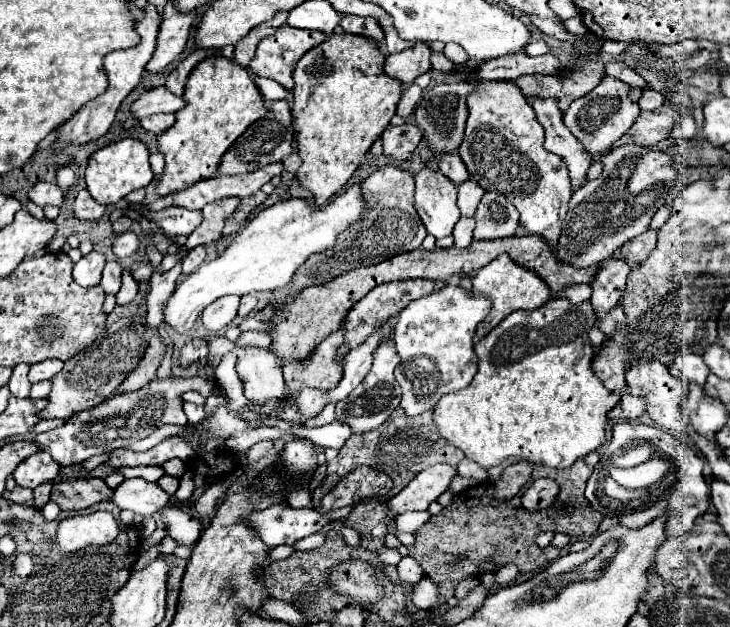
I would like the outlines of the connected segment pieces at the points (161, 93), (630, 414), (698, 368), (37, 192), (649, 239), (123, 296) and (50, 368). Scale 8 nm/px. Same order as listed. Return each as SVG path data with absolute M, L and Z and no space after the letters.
M157 87L143 93L131 107L131 113L137 119L155 115L155 113L177 113L185 107L185 99L169 93L167 87Z
M623 395L621 403L609 413L611 421L635 421L637 417L641 417L645 413L645 403L639 397L633 395Z
M695 353L677 355L675 363L669 367L669 373L673 373L673 377L677 377L685 383L699 383L701 387L705 385L705 379L709 375L703 357L695 355Z
M35 183L29 189L29 199L39 207L45 207L45 205L61 207L65 201L65 191L55 183Z
M645 231L621 247L621 257L625 261L629 261L631 267L639 265L641 261L647 259L647 255L655 247L655 243L657 243L657 231Z
M125 267L125 271L123 271L123 285L121 285L121 291L117 293L117 305L127 305L127 303L131 303L133 299L135 299L135 295L137 295L137 281L133 279L133 275L131 275L131 269L129 267Z
M47 359L43 363L35 363L35 365L31 365L29 381L39 383L39 381L45 381L45 379L51 379L61 369L63 369L63 361L59 361L59 359Z

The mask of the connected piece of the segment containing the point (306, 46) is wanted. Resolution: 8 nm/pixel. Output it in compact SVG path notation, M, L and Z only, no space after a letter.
M281 25L275 35L263 39L257 47L257 55L249 65L249 71L259 77L269 77L281 83L287 91L293 89L295 63L313 47L325 41L321 31L303 31L291 25Z

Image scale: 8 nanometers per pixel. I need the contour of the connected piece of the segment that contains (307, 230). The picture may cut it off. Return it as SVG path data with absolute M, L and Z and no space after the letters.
M353 185L347 189L347 193L339 195L333 203L325 205L323 209L303 199L289 199L259 211L231 239L231 243L217 259L203 263L199 269L195 269L183 281L177 283L175 291L163 305L165 325L177 333L187 333L191 331L201 311L219 297L241 297L249 293L285 287L291 281L297 267L303 265L311 253L331 249L337 235L343 229L347 229L351 221L359 219L365 207L367 203L361 197L361 187Z

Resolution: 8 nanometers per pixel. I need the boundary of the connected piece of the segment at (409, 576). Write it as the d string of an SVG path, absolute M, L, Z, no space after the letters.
M403 557L397 565L399 578L408 583L418 583L423 577L423 571L419 562L411 557Z

